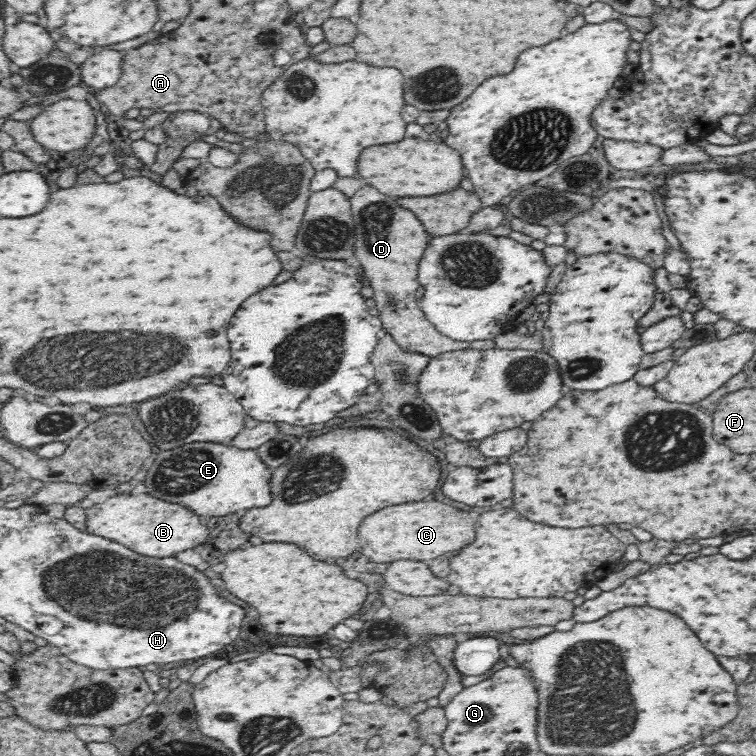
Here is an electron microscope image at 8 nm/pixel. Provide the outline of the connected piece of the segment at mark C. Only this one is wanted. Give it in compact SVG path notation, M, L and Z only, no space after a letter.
M420 500L396 504L374 512L362 520L358 540L366 560L389 564L395 560L427 562L474 542L476 517L438 500Z

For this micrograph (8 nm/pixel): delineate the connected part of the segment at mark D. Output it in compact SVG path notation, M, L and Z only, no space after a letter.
M363 185L349 201L355 224L354 255L360 261L365 280L373 288L375 308L384 331L404 352L417 352L429 357L468 347L468 341L452 339L434 327L416 298L420 286L418 264L429 242L417 216L406 212L395 197L386 196L371 186Z

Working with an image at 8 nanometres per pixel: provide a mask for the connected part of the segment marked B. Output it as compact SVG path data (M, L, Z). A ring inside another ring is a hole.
M147 492L137 495L121 493L85 509L85 512L85 532L112 540L142 556L175 557L178 552L200 546L208 538L206 526L200 524L200 518L189 508L154 498Z

